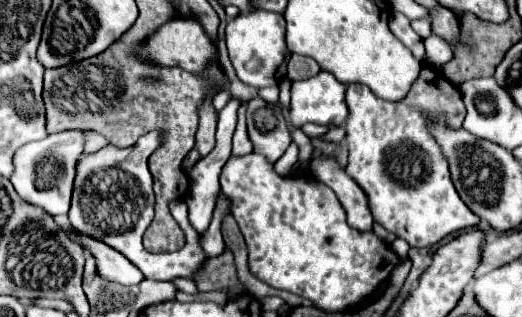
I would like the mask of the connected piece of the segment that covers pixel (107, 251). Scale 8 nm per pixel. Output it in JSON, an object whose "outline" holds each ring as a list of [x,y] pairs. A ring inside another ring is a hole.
{"outline":[[[56,216],[56,222],[62,226],[62,230],[76,242],[80,242],[82,246],[88,246],[88,252],[96,258],[98,262],[98,272],[110,280],[110,282],[118,282],[118,284],[140,284],[144,280],[144,274],[120,252],[116,252],[112,246],[104,244],[102,240],[92,240],[80,232],[76,232],[70,226],[68,216]]]}

